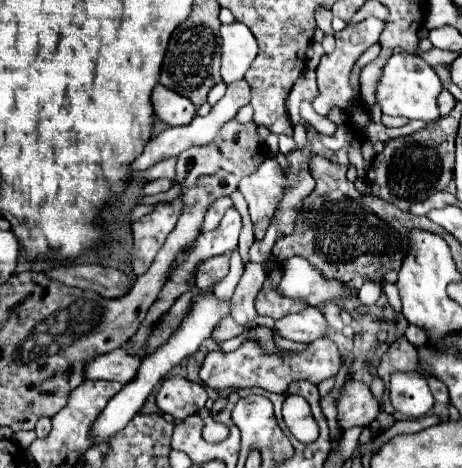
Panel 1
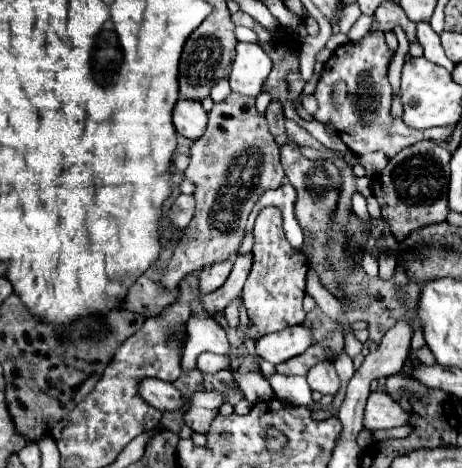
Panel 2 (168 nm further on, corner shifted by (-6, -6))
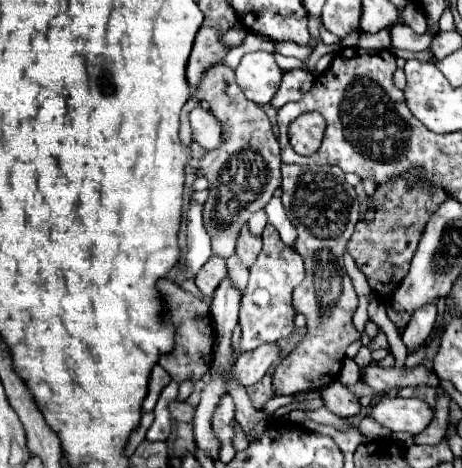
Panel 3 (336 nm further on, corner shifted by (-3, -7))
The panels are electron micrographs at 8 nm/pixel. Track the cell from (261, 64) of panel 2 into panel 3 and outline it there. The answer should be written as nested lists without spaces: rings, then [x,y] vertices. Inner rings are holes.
[[[265,51],[243,55],[235,71],[235,81],[245,93],[245,97],[259,105],[265,105],[273,99],[275,91],[279,89],[281,77],[283,77],[283,71],[275,63],[273,55]]]

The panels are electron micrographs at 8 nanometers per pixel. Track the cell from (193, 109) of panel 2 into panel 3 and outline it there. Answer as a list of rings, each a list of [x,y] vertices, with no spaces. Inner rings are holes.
[[[201,107],[193,109],[189,113],[189,123],[191,123],[195,143],[199,143],[207,151],[219,147],[219,143],[221,143],[221,127],[219,127],[219,121],[209,115],[209,111],[205,111]]]

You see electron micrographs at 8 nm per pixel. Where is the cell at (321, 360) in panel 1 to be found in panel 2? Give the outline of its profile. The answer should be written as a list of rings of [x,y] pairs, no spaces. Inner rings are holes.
[[[328,360],[316,364],[316,366],[310,370],[308,384],[310,384],[312,390],[316,390],[316,392],[320,392],[320,394],[336,396],[338,390],[340,390],[340,380],[338,380],[338,374],[336,374],[336,370],[334,370],[334,364],[328,362]]]

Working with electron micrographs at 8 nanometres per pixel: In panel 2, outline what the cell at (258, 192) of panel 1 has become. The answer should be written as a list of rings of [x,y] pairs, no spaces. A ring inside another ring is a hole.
[[[264,208],[260,212],[254,224],[254,238],[254,266],[242,290],[242,300],[250,318],[250,328],[246,334],[252,340],[304,322],[306,312],[302,310],[302,300],[306,296],[306,274],[310,266],[302,250],[292,248],[284,238],[280,210]]]

